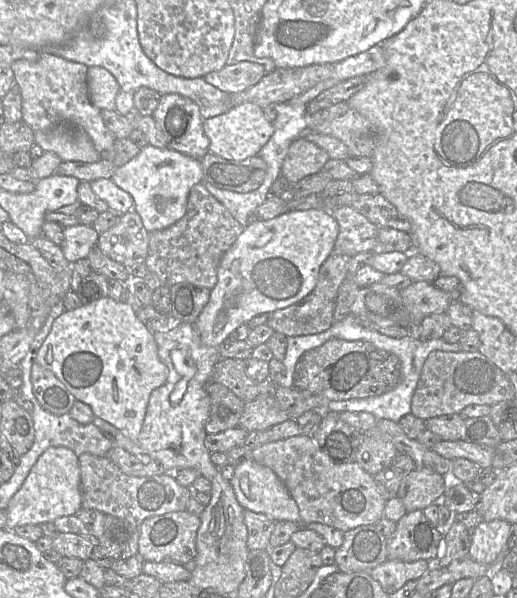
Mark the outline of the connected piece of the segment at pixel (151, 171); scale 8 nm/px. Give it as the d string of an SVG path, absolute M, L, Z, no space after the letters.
M147 145L142 147L139 153L129 162L115 168L111 180L132 196L134 201L133 211L140 216L144 228L151 233L170 227L185 215L189 192L193 186L203 182L203 171L201 160L168 148L161 149Z

